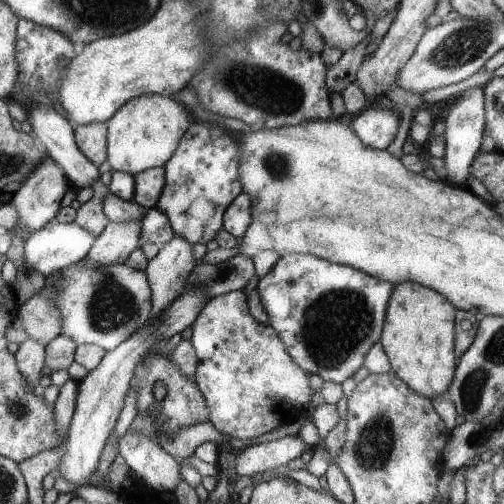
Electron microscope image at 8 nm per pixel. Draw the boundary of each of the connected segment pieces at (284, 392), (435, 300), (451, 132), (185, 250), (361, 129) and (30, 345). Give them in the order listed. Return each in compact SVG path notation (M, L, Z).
M231 291L208 300L201 315L192 325L191 344L197 357L196 384L205 396L209 408L209 422L222 436L248 439L262 436L284 422L295 422L292 418L304 412L304 406L312 400L312 386L305 370L298 366L286 350L278 333L271 326L258 324L248 312L244 291Z
M404 282L395 286L385 314L380 344L388 356L391 371L414 392L430 400L446 396L454 380L459 361L454 343L456 310L442 293L418 282Z
M475 86L464 92L460 92L457 102L449 110L449 114L444 121L446 129L443 134L444 164L446 165L446 182L456 187L467 188L468 177L470 176L470 166L476 158L476 154L482 146L483 135L485 134L485 97L483 86Z
M175 236L160 249L158 255L148 262L143 271L152 289L153 311L149 320L154 320L180 297L188 276L196 268L197 260L192 253L192 244Z
M368 108L352 120L353 132L370 148L386 150L398 134L401 116L397 109Z
M28 338L19 346L20 348L15 354L18 360L18 369L26 378L26 382L34 388L34 393L42 395L44 389L40 386L40 380L43 377L42 368L46 365L44 344Z

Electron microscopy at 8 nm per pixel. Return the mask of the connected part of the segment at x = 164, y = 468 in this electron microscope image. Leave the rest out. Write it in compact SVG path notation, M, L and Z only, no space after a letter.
M130 426L120 438L118 451L133 475L152 490L172 492L178 486L182 478L179 462L150 436Z

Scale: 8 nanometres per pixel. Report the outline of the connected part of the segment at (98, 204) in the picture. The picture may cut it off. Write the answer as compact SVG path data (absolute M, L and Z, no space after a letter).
M100 178L92 184L91 188L94 196L78 208L75 222L80 224L82 228L86 228L90 234L98 237L110 222L103 210L104 198L106 198L109 189Z

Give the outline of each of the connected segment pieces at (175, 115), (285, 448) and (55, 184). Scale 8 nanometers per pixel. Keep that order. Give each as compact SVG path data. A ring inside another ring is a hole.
M146 94L130 100L106 123L109 125L108 162L112 170L136 178L146 170L164 167L189 131L190 116L178 102L168 96Z
M285 436L273 442L253 445L236 456L236 475L238 478L252 476L256 472L266 472L270 468L288 465L290 461L303 456L304 442L297 436Z
M52 157L46 158L36 170L30 174L30 179L22 184L22 188L12 196L12 204L18 210L18 220L22 226L26 227L28 232L38 232L50 224L50 220L55 219L57 213L61 211L61 201L64 194L70 187L68 178L63 170L54 162Z

